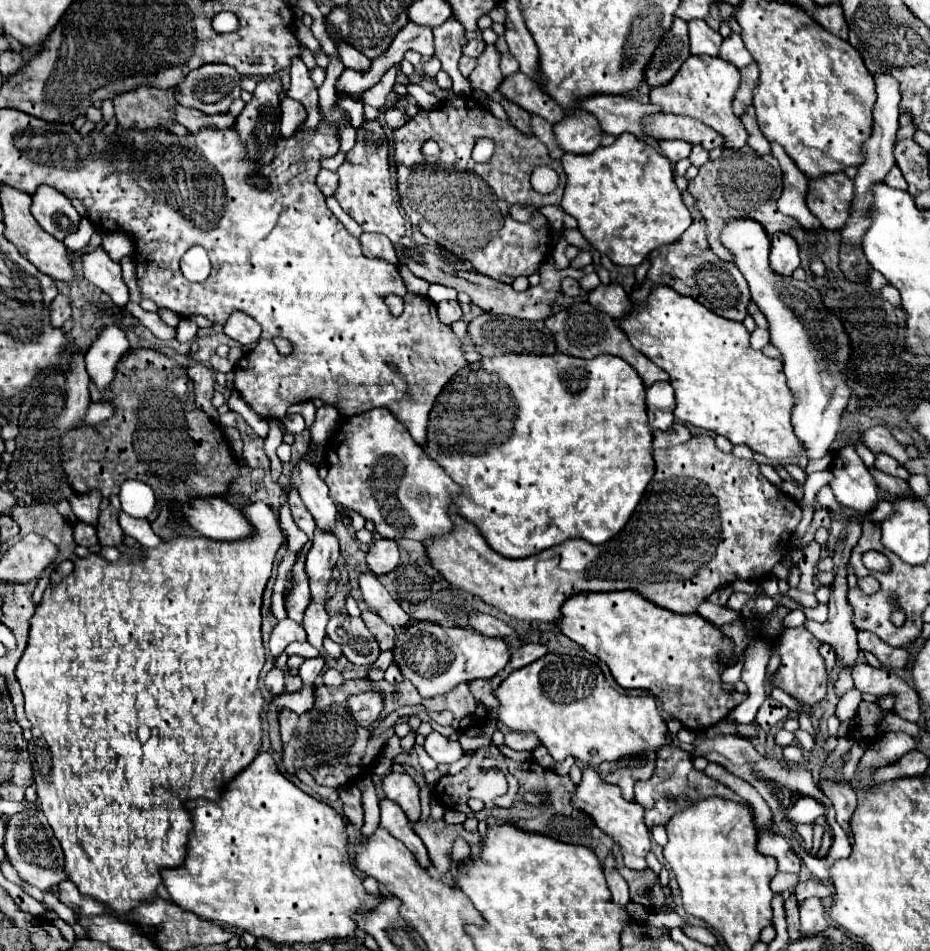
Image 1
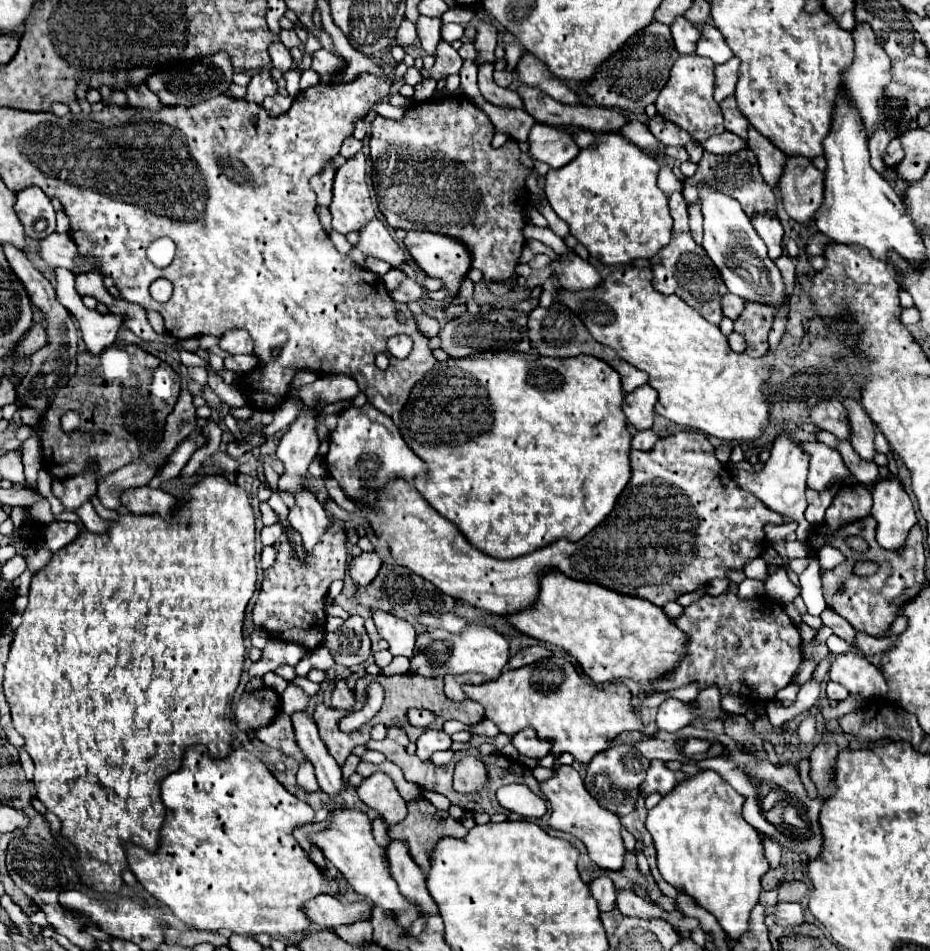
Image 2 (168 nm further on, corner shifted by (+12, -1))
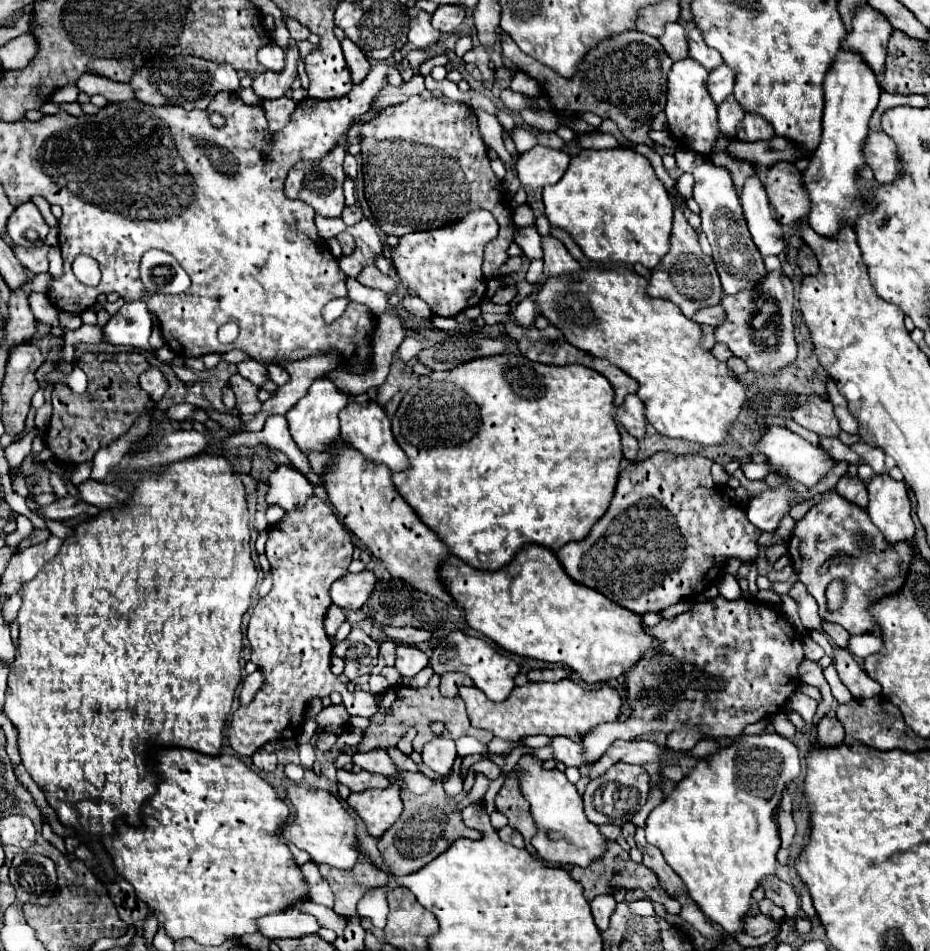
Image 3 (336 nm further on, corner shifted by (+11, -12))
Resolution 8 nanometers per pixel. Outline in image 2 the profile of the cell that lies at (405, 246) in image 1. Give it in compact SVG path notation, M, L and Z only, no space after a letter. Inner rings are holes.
M374 218L374 222L370 222L366 230L360 232L360 240L350 252L350 258L358 266L364 266L364 258L374 256L388 262L392 268L400 268L406 264L404 252L404 246L392 238L390 230L378 218Z

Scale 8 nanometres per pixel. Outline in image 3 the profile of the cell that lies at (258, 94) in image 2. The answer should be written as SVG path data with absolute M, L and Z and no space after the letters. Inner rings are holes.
M295 45L285 49L285 67L281 71L263 71L255 77L253 89L261 99L273 99L283 97L285 91L291 87L291 83L297 79L297 59L299 49Z

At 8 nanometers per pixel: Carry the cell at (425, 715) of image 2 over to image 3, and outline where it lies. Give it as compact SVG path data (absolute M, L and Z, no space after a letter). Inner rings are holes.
M415 728L413 730L409 730L398 742L397 747L398 749L404 753L405 755L410 755L413 752L412 742L417 734Z

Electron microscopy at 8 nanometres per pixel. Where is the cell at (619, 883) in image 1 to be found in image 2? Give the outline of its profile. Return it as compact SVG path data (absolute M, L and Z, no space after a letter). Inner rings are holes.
M606 876L596 878L590 884L590 890L592 890L592 896L598 900L600 912L610 912L616 908L616 890L614 890L614 884L610 882L610 878L606 878Z

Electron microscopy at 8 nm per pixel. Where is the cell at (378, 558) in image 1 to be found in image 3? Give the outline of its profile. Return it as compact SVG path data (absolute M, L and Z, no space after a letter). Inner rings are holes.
M371 571L347 573L331 585L331 601L341 609L361 609L375 589L375 575Z

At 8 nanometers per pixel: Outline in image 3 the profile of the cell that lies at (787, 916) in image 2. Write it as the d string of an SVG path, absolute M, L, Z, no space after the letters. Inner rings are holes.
M757 913L757 915L747 915L743 917L743 929L749 933L749 935L763 935L767 931L781 931L783 925L775 925L775 921L771 921L771 917L763 915L763 913Z

